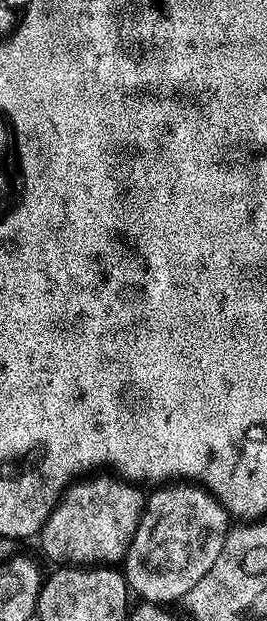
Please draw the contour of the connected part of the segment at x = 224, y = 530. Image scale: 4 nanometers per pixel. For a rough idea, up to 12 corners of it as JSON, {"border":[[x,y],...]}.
{"border":[[198,484],[144,502],[127,587],[174,602],[212,568],[226,509]]}

